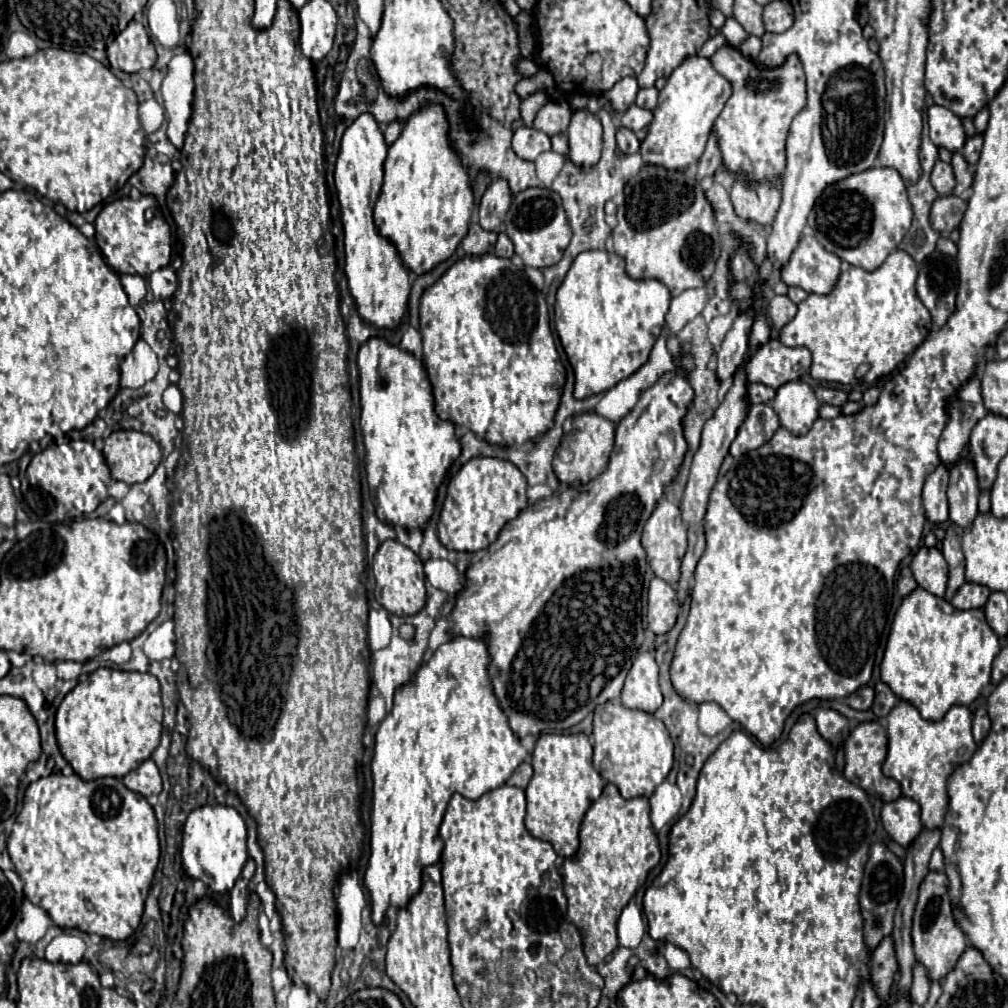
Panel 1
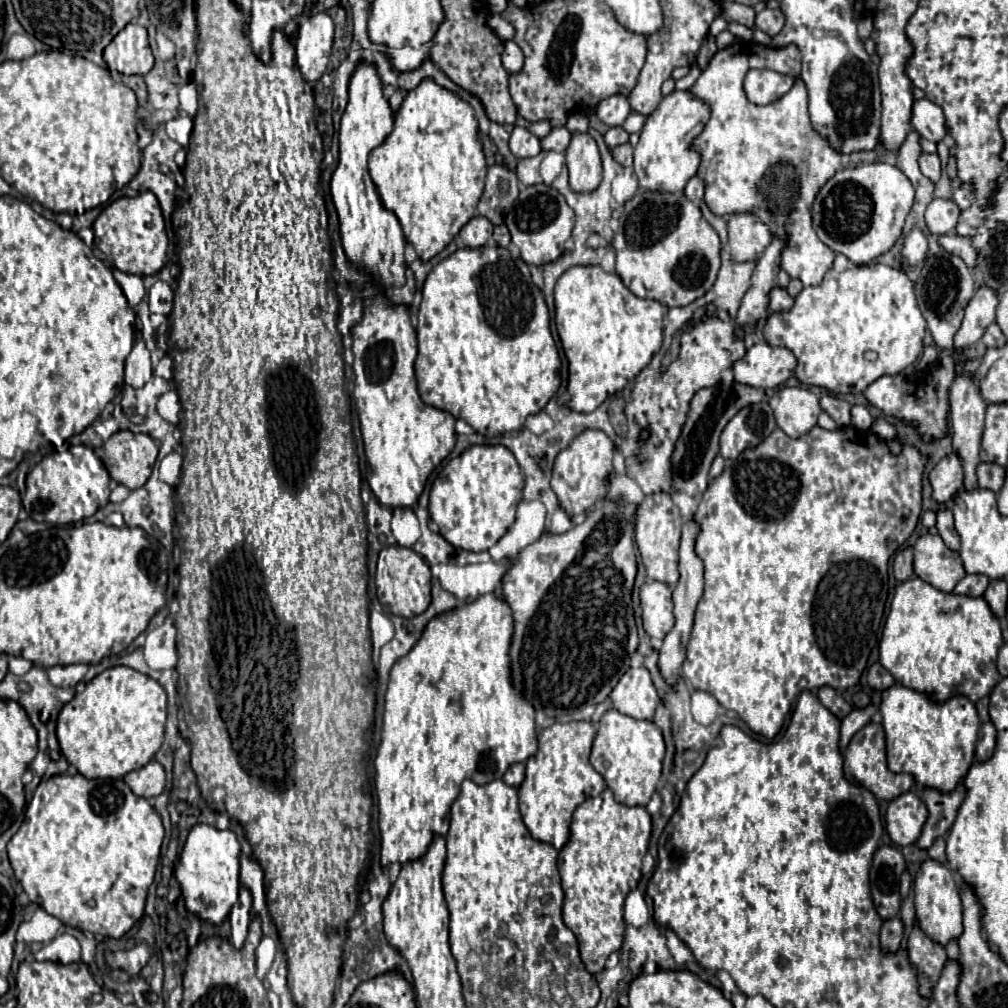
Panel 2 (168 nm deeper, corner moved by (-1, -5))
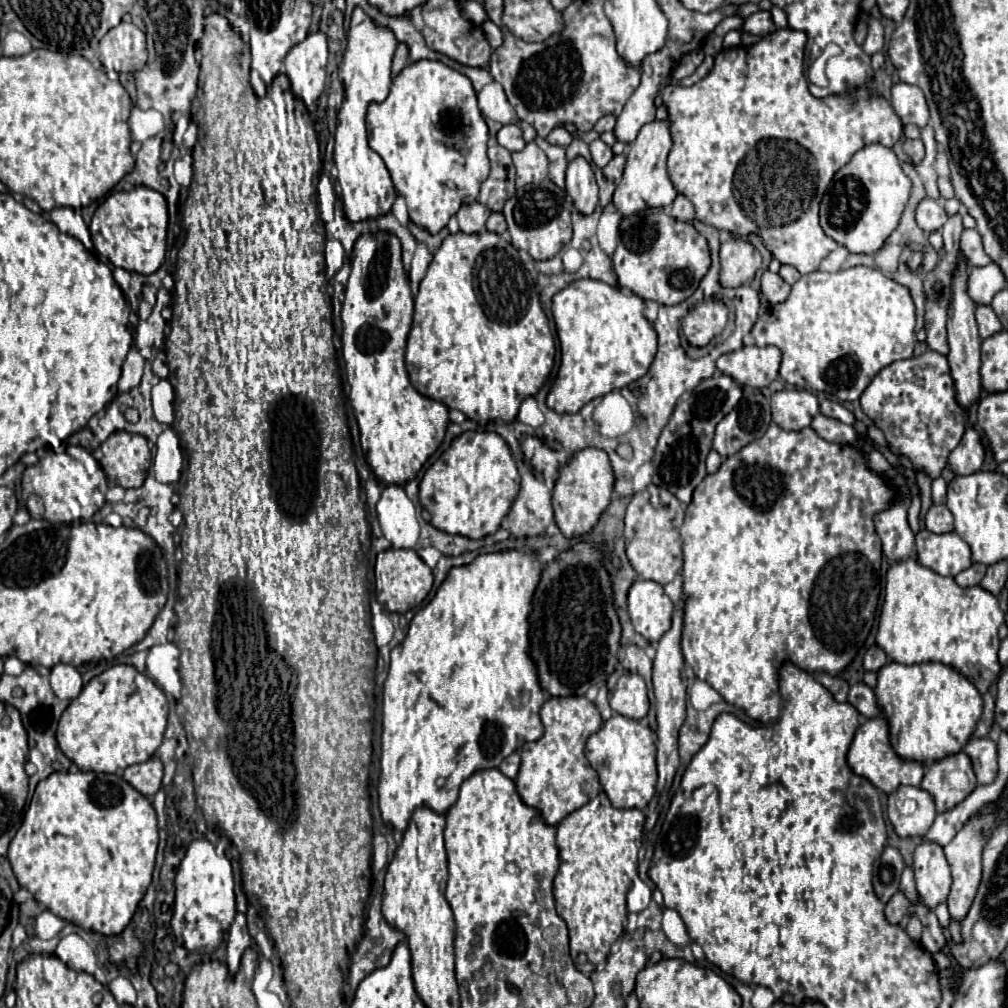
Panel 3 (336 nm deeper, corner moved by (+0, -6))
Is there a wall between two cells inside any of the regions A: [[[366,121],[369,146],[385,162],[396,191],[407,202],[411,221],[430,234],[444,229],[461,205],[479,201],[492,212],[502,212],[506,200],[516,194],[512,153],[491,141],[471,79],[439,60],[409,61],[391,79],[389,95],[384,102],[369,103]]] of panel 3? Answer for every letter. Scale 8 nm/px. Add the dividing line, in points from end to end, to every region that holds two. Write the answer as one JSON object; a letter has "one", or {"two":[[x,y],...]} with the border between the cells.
{"A":{"two":[[491,141],[486,151],[489,173],[480,184],[477,200]]}}

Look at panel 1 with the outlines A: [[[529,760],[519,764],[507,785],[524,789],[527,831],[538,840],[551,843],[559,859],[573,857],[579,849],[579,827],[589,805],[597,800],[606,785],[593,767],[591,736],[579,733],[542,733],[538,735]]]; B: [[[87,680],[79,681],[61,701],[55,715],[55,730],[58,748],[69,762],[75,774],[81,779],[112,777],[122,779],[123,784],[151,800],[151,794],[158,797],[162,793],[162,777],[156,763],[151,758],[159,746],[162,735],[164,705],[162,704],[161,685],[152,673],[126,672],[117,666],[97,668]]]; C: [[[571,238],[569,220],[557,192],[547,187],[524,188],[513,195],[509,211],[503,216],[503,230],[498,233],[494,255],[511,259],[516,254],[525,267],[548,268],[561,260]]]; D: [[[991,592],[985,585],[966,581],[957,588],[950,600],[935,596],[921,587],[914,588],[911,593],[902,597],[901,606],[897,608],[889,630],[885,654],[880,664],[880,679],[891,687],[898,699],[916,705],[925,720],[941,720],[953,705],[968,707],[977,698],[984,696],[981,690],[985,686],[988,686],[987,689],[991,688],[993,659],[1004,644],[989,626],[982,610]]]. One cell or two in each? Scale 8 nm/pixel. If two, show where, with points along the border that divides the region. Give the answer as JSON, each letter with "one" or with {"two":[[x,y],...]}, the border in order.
{"A":{"two":[[529,760],[532,775],[524,789]]},"B":{"two":[[150,757],[128,771],[121,778]]},"C":{"two":[[503,230],[513,244],[514,253]]},"D":{"two":[[950,600],[960,609],[981,608]]}}

